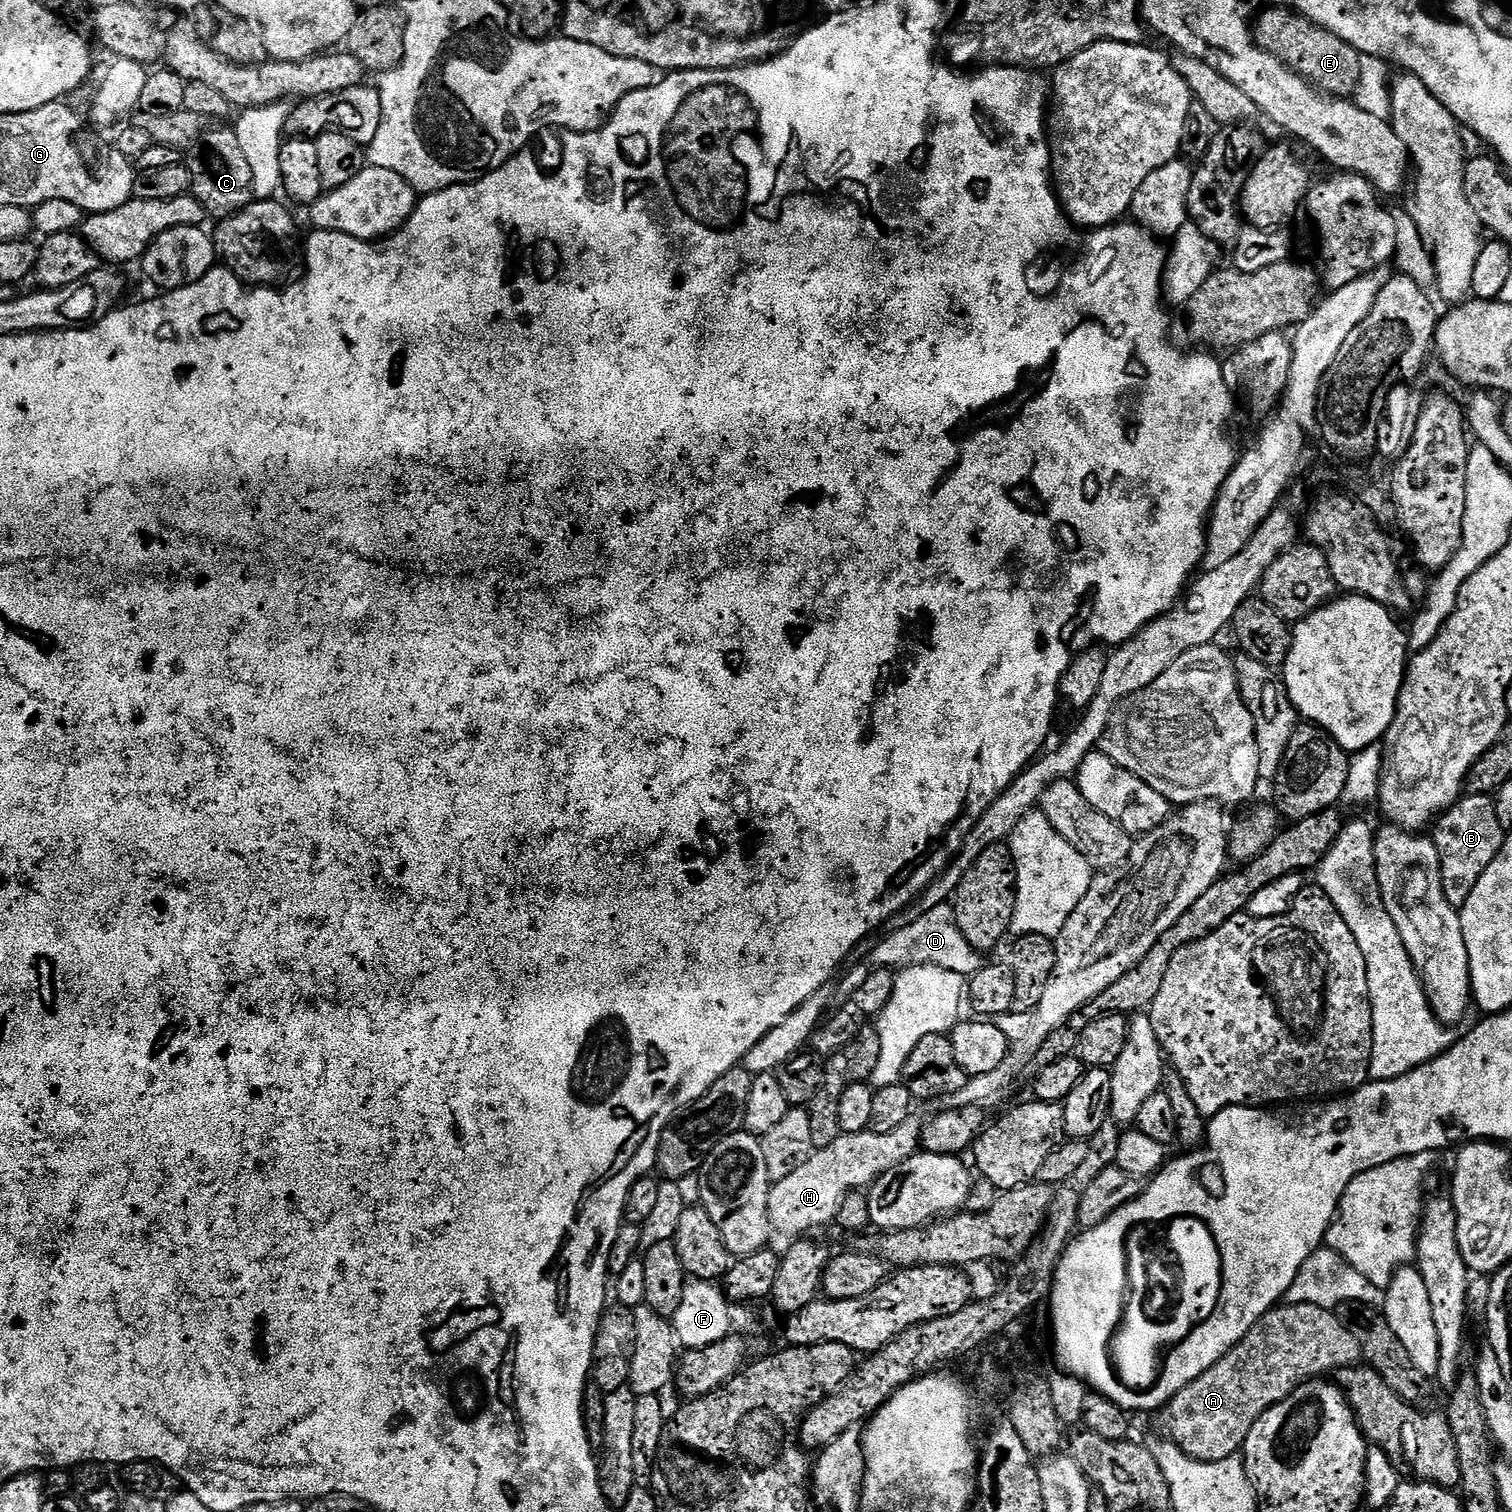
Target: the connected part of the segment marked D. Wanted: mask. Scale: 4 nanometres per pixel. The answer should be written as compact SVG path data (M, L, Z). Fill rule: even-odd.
M951 903L934 906L934 910L926 910L915 922L910 922L901 928L892 928L889 936L884 936L876 944L872 952L872 964L878 968L891 968L899 970L902 968L913 968L914 966L938 966L942 970L950 970L962 977L973 976L982 967L981 953L966 942L962 930L958 930L956 921L956 909Z

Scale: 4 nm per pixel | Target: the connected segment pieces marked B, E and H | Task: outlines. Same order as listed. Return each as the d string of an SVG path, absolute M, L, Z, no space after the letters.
M1465 795L1456 801L1447 812L1435 821L1434 839L1438 846L1438 858L1442 870L1442 890L1446 898L1458 910L1470 898L1470 890L1486 874L1486 866L1494 862L1498 850L1502 850L1506 829L1494 814L1494 799L1491 795Z
M1277 6L1266 9L1261 14L1260 21L1254 24L1254 39L1262 51L1277 56L1281 64L1288 65L1293 72L1303 76L1313 88L1324 95L1337 98L1355 97L1362 53L1330 30L1320 28L1293 9Z
M913 1114L902 1122L902 1126L897 1126L895 1130L890 1130L890 1134L878 1134L871 1130L866 1132L845 1132L830 1146L815 1149L812 1157L794 1174L786 1174L786 1178L775 1181L772 1185L770 1194L770 1206L768 1207L768 1217L772 1223L773 1229L780 1232L787 1238L796 1238L801 1234L808 1234L811 1228L820 1228L823 1224L832 1224L836 1219L838 1210L842 1202L851 1192L858 1192L867 1189L882 1174L886 1174L894 1166L906 1162L917 1152L921 1151L920 1133L922 1131L922 1120L919 1115Z

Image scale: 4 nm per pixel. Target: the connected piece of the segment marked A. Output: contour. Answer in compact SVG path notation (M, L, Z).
M1289 1304L1271 1308L1269 1312L1263 1316L1257 1324L1252 1327L1245 1336L1238 1341L1229 1352L1219 1360L1217 1364L1208 1372L1203 1372L1198 1378L1194 1378L1194 1382L1187 1384L1173 1400L1169 1400L1159 1413L1160 1424L1164 1427L1163 1435L1167 1439L1177 1444L1187 1456L1195 1460L1205 1460L1206 1462L1218 1462L1222 1458L1230 1458L1237 1455L1243 1449L1246 1438L1250 1434L1250 1430L1254 1426L1254 1422L1258 1422L1258 1418L1266 1410L1270 1410L1270 1406L1274 1406L1278 1402L1282 1402L1282 1398L1286 1398L1291 1392L1304 1384L1308 1380L1314 1380L1323 1377L1325 1374L1335 1373L1338 1368L1349 1368L1351 1364L1361 1363L1360 1343L1358 1338L1354 1338L1354 1334L1350 1334L1350 1330L1346 1330L1346 1326L1342 1326L1342 1322L1336 1316L1335 1311L1331 1308L1319 1308L1318 1306L1310 1306L1309 1304Z

